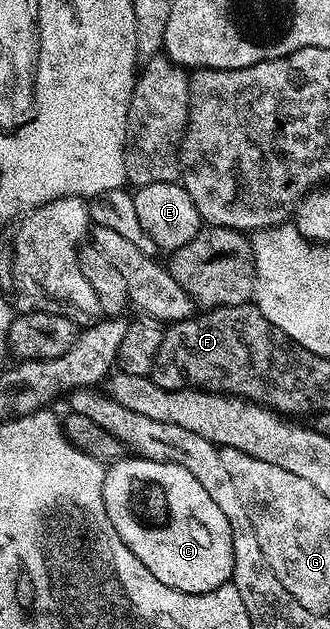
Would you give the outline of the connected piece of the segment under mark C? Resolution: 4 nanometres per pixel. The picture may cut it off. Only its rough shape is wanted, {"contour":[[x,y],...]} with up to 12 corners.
{"contour":[[176,463],[107,467],[105,513],[181,593],[231,582],[233,529]]}

